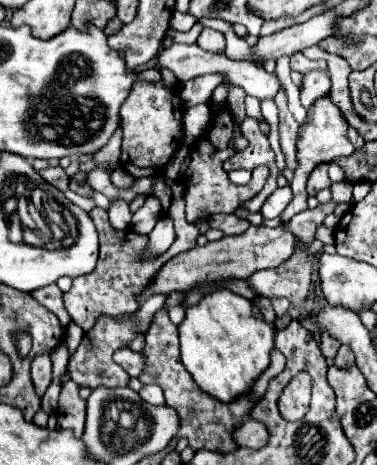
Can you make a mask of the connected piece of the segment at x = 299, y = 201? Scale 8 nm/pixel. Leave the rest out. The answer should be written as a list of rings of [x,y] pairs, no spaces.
[[[324,95],[320,99],[314,101],[314,105],[308,109],[308,117],[306,121],[300,125],[300,133],[298,133],[298,161],[300,167],[294,171],[294,181],[290,183],[292,191],[294,191],[294,199],[292,203],[284,209],[284,213],[280,215],[282,221],[290,221],[294,215],[308,209],[308,194],[306,183],[310,171],[318,165],[318,163],[328,163],[336,157],[348,157],[354,153],[354,145],[348,139],[348,121],[342,115],[342,111],[334,105],[334,101],[330,99],[330,95]]]

